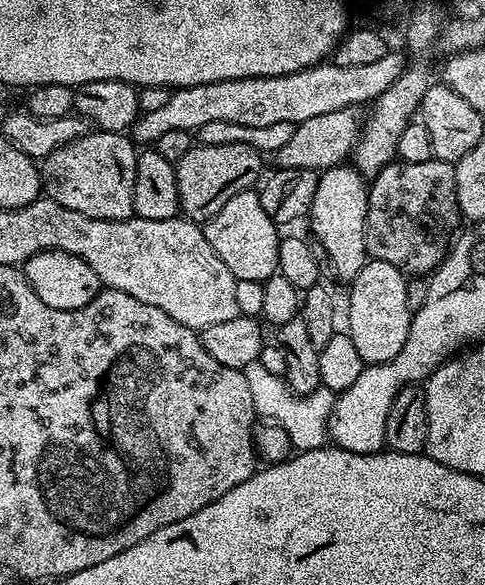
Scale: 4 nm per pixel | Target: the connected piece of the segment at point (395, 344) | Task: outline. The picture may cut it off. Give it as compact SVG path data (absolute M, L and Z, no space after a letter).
M368 260L361 272L350 279L351 299L347 302L346 329L365 364L376 366L388 362L405 348L413 313L409 300L405 300L406 283L405 275L393 268L393 264L385 264L385 260Z

